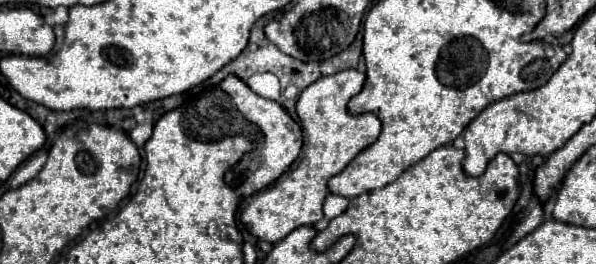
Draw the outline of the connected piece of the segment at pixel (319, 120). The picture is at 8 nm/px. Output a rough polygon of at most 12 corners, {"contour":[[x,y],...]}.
{"contour":[[358,69],[308,85],[296,103],[304,153],[240,221],[280,241],[322,217],[328,179],[380,135],[350,113]]}

